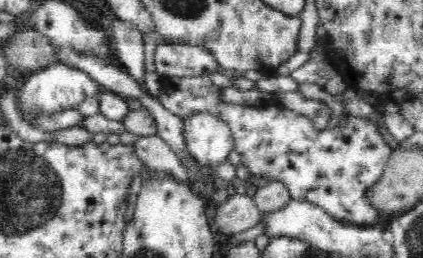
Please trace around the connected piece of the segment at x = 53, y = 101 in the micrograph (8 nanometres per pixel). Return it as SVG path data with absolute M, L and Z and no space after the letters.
M55 61L44 69L38 69L26 78L26 83L16 91L16 104L24 121L32 122L38 118L54 116L56 112L76 109L86 98L98 95L100 86L88 73L60 61Z

